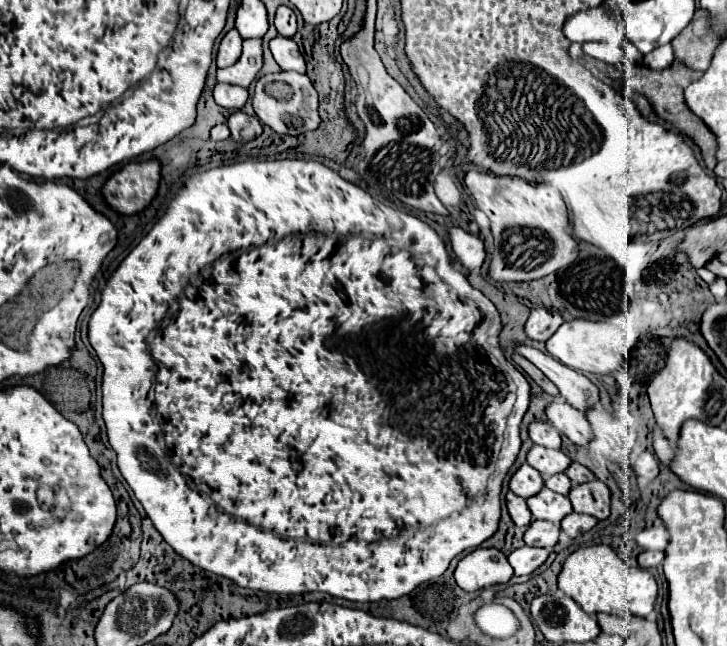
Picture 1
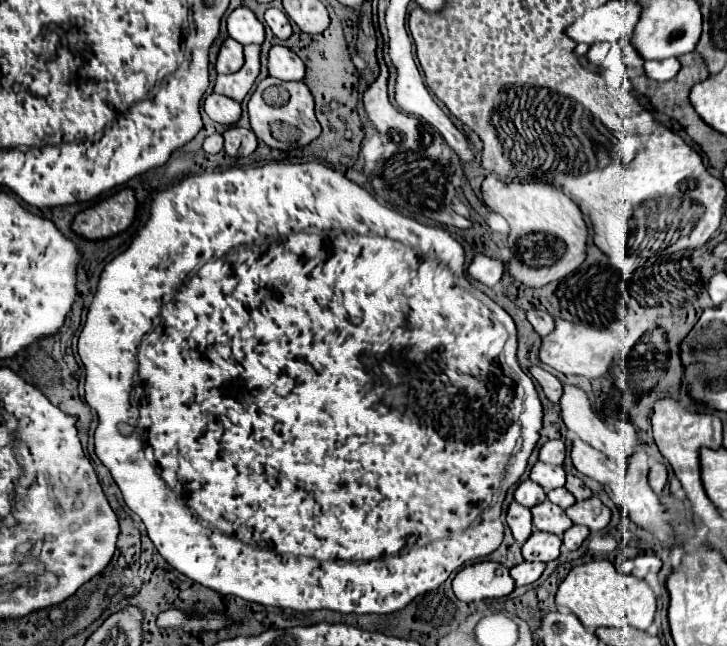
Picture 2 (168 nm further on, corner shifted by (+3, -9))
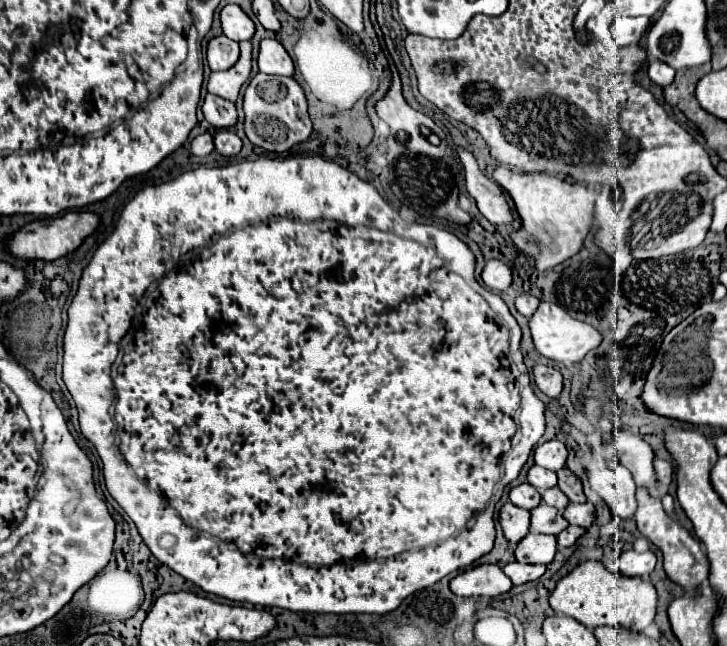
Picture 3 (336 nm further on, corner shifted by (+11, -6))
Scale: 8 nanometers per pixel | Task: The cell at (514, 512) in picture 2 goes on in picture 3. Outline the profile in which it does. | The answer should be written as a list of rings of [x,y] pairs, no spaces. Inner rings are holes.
[[[512,502],[504,504],[500,510],[500,524],[504,530],[506,540],[516,546],[526,534],[528,534],[528,524],[530,524],[530,512],[514,506]]]

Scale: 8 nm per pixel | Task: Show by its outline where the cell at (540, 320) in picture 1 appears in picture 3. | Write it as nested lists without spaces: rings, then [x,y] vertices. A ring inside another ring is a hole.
[[[522,294],[522,296],[516,296],[516,310],[526,316],[526,318],[532,318],[532,314],[536,312],[540,300],[530,296],[530,294]]]

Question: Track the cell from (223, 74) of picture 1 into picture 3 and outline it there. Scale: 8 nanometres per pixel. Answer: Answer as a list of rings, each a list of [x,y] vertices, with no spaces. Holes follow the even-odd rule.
[[[240,42],[240,58],[238,62],[224,70],[224,72],[212,72],[208,80],[208,92],[216,94],[220,98],[226,98],[230,102],[236,102],[240,86],[248,80],[252,68],[252,44]]]

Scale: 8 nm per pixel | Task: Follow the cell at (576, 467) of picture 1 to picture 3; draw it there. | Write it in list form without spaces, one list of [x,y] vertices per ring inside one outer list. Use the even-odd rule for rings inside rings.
[[[562,468],[558,472],[558,486],[568,496],[570,502],[586,502],[586,496],[582,492],[582,482],[568,468]]]

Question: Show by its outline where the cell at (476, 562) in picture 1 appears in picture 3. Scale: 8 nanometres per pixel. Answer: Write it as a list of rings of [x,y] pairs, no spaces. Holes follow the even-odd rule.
[[[480,564],[474,568],[466,568],[458,576],[450,580],[450,590],[456,596],[480,598],[480,596],[498,596],[512,588],[508,576],[496,564]]]

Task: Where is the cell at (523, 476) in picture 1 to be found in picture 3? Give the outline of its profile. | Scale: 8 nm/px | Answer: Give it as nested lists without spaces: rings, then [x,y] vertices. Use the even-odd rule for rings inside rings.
[[[522,482],[522,484],[518,484],[518,486],[514,486],[510,490],[510,502],[520,506],[520,508],[532,510],[534,506],[540,504],[540,494],[538,494],[538,490],[532,484]]]

